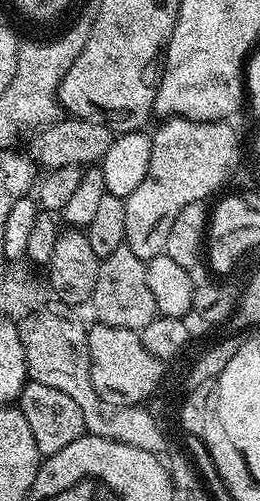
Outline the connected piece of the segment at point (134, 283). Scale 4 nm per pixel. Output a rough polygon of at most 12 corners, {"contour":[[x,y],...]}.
{"contour":[[127,244],[101,259],[90,308],[135,332],[158,313],[146,261]]}

